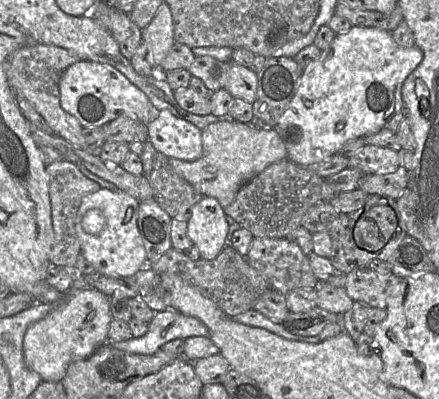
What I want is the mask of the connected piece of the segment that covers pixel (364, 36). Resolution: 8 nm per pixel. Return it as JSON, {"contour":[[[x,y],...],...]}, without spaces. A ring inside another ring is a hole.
{"contour":[[[352,26],[346,33],[336,34],[332,43],[324,50],[321,50],[320,56],[310,62],[301,74],[298,89],[290,101],[287,109],[280,117],[277,125],[273,128],[283,140],[286,150],[287,159],[298,166],[309,166],[330,158],[332,155],[339,153],[343,145],[355,138],[365,137],[379,132],[386,123],[399,111],[404,108],[402,100],[401,88],[405,79],[413,72],[423,59],[423,52],[416,46],[404,48],[396,44],[393,40],[391,32],[375,27]]]}

